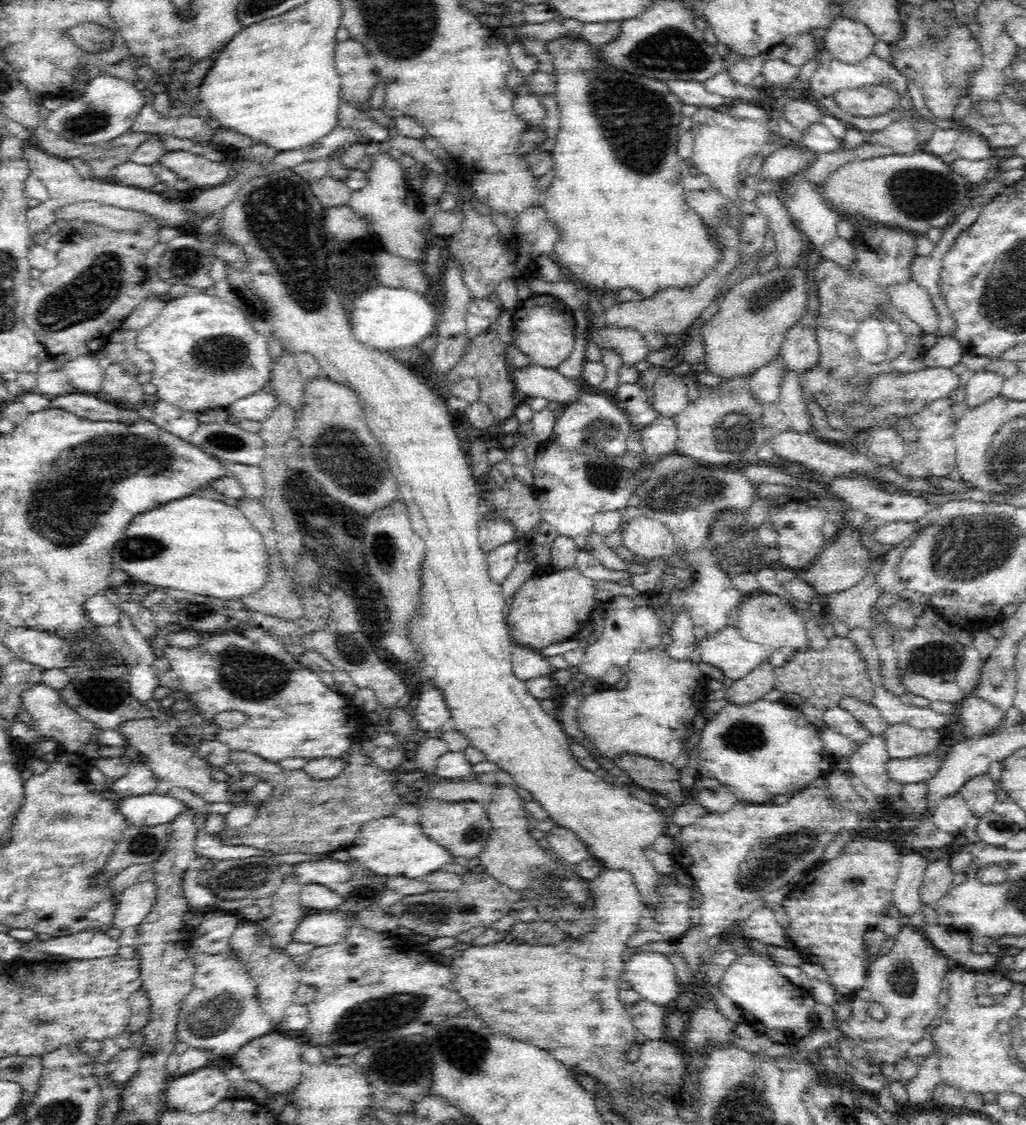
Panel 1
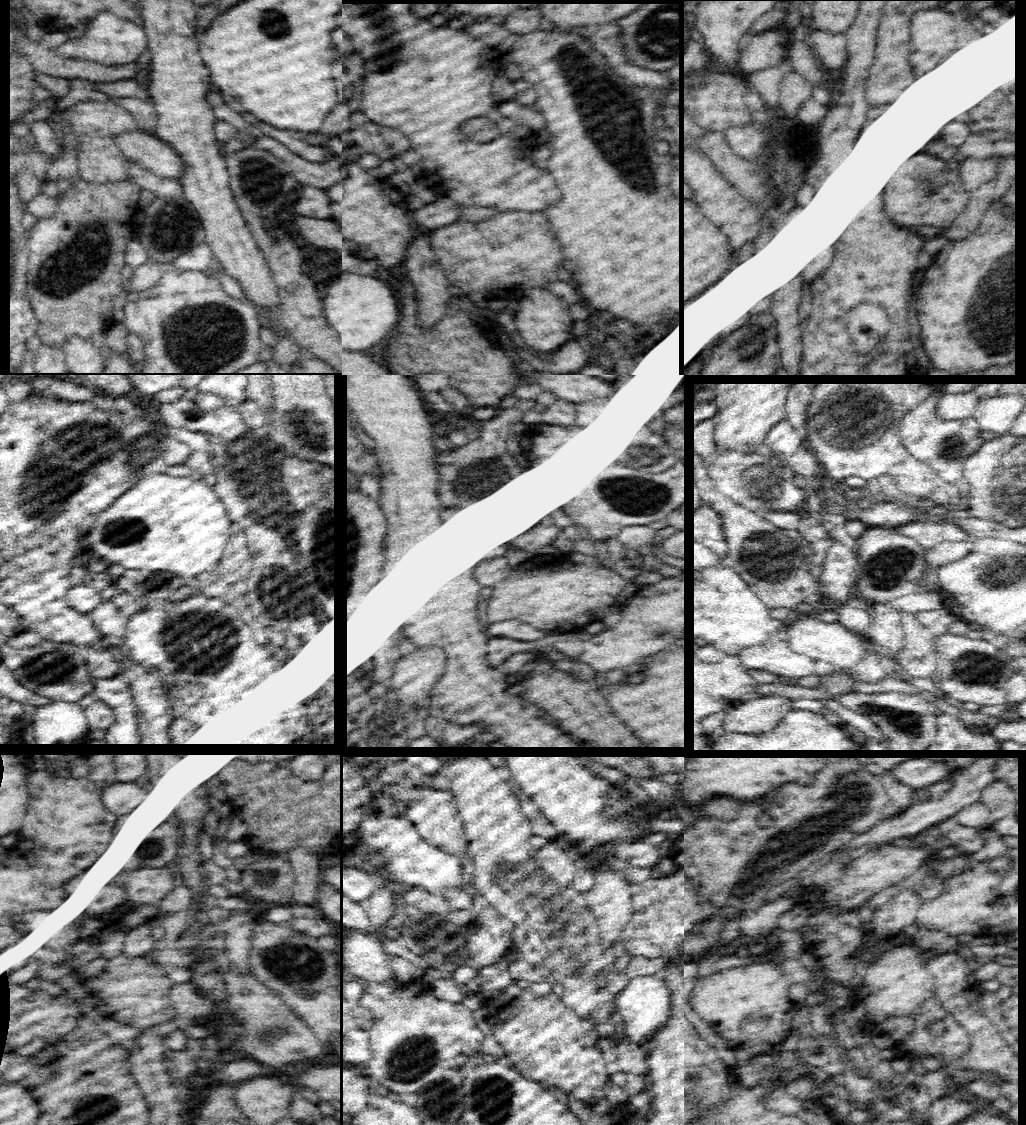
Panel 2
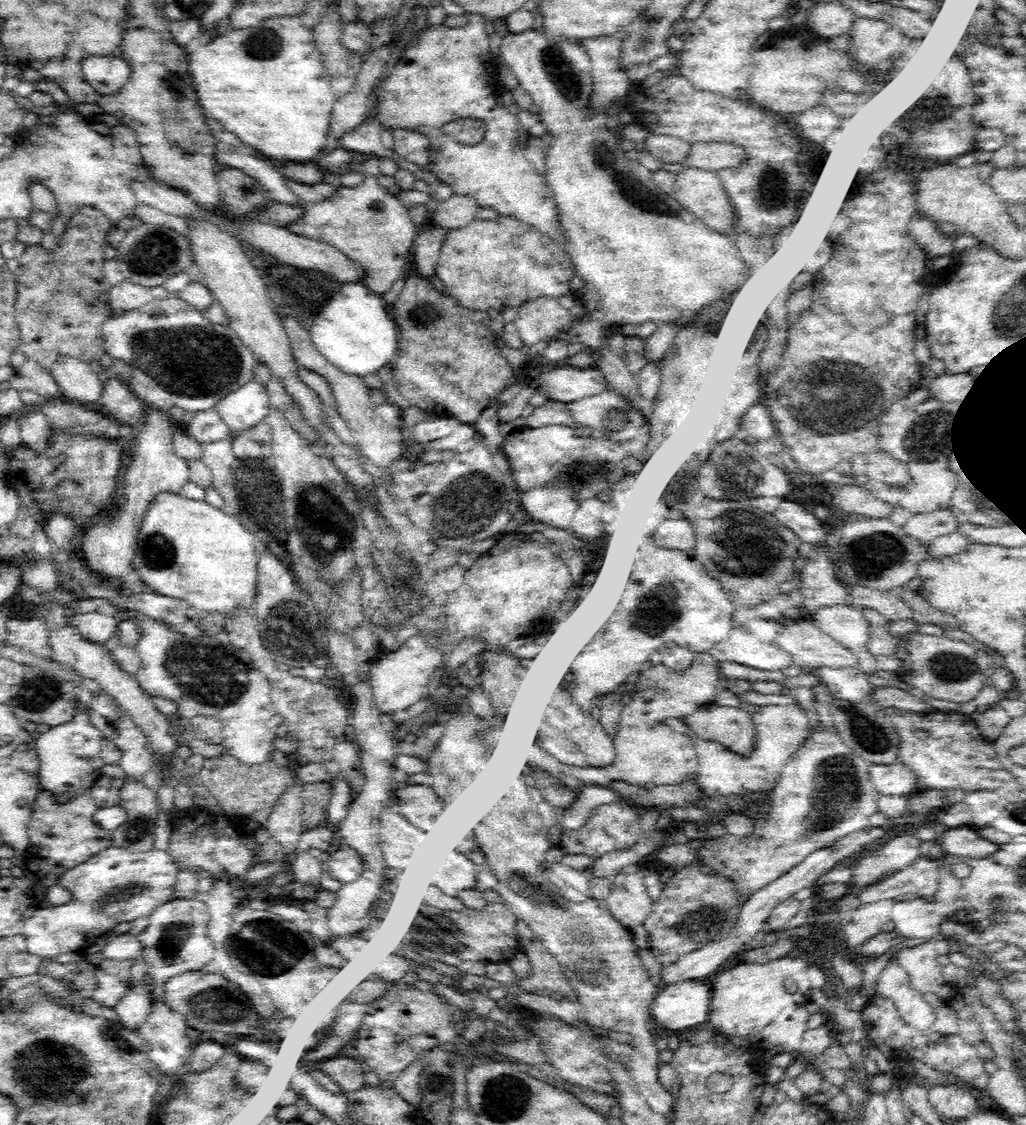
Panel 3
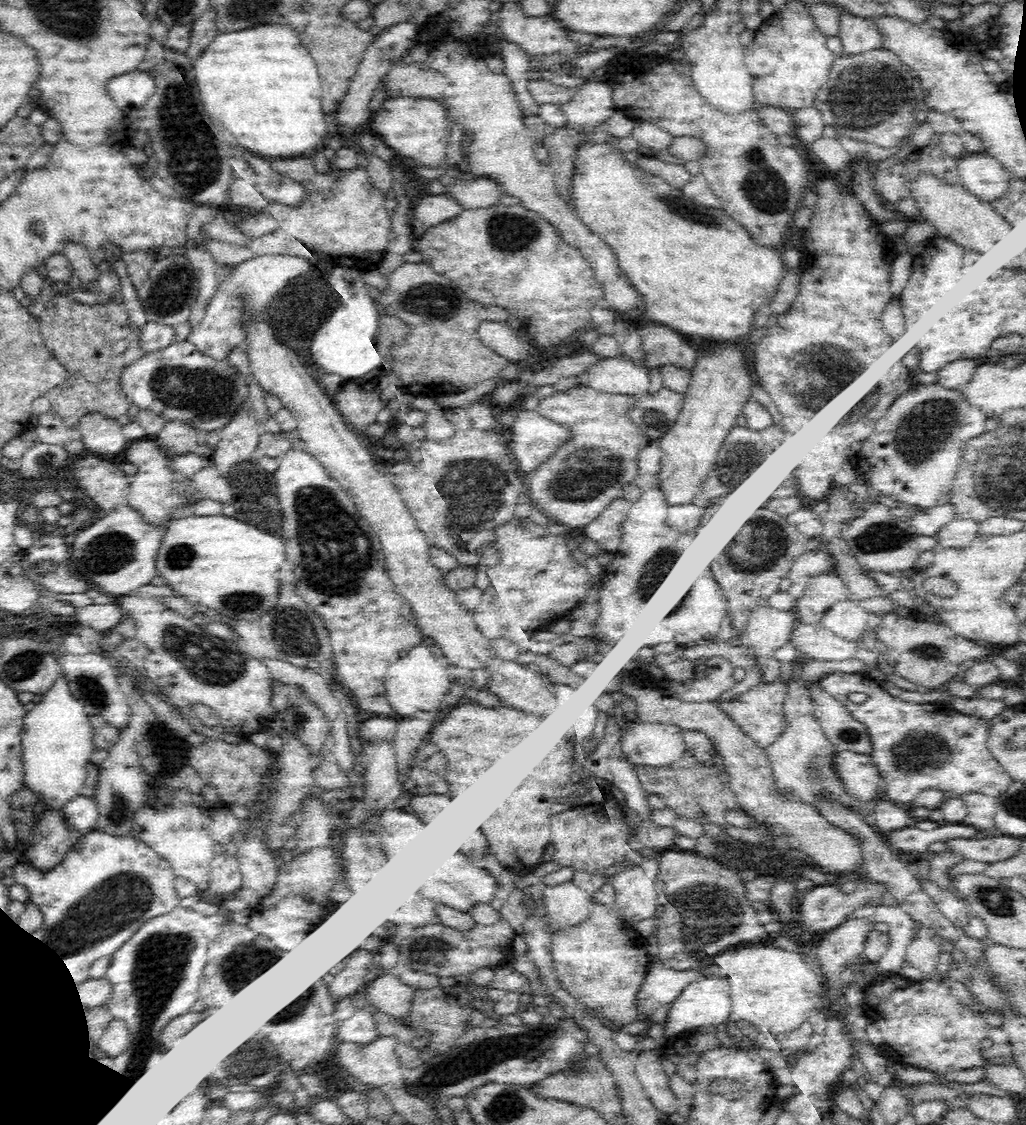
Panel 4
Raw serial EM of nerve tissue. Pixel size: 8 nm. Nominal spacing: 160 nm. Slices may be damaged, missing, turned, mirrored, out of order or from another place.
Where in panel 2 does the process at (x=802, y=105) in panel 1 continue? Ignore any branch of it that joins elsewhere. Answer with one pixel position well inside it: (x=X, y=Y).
(x=794, y=91)

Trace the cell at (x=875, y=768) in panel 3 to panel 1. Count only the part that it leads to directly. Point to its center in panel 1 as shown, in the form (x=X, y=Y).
(x=904, y=772)

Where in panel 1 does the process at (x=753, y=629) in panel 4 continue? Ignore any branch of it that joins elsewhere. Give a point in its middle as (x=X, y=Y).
(x=731, y=652)

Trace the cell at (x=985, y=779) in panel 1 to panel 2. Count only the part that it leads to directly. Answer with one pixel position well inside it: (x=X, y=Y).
(x=999, y=797)

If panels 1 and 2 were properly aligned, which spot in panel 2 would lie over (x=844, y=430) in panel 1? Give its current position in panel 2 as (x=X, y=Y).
(x=861, y=463)

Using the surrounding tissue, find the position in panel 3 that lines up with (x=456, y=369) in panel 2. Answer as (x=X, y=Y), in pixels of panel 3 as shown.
(x=455, y=380)

